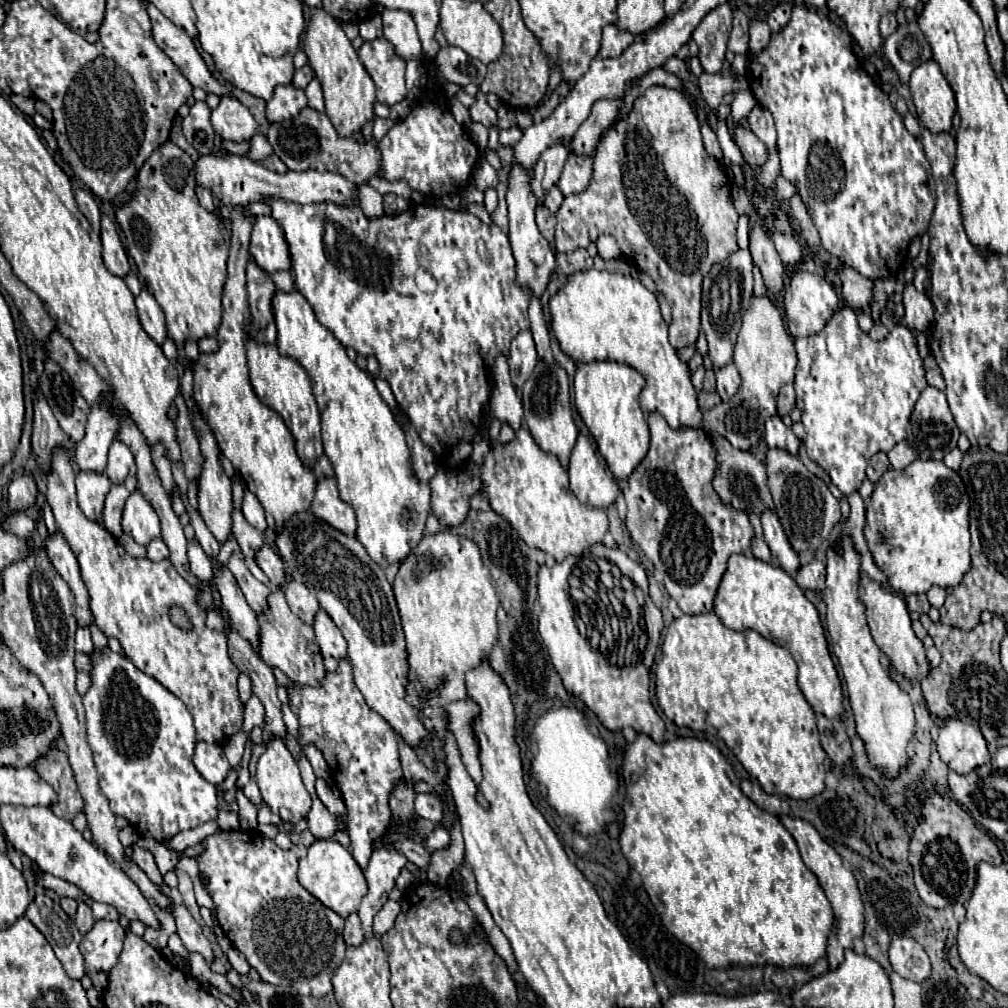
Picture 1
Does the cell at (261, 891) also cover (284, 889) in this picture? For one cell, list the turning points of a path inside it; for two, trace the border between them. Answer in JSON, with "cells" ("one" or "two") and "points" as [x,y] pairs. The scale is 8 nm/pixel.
{"cells":"one","points":[[265,886],[271,889]]}

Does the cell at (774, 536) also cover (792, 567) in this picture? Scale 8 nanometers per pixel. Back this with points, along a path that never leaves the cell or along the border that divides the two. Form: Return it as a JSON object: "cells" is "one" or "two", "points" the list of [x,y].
{"cells":"one","points":[[784,552]]}

